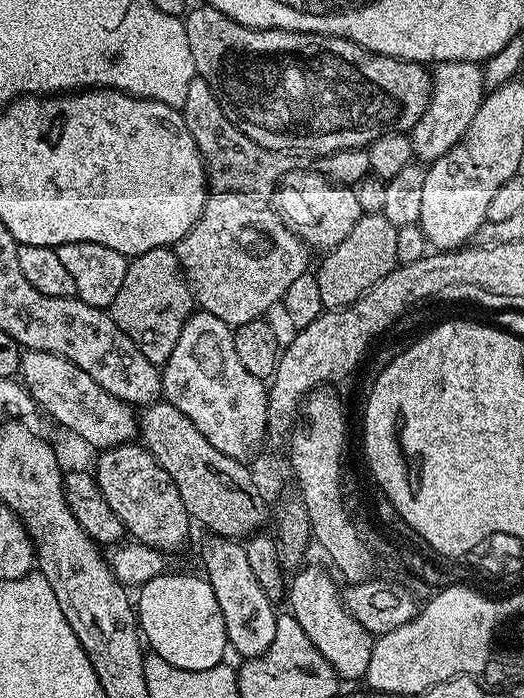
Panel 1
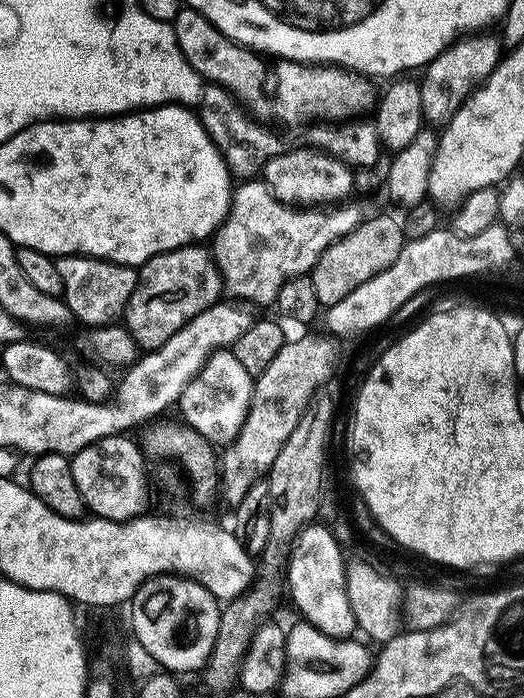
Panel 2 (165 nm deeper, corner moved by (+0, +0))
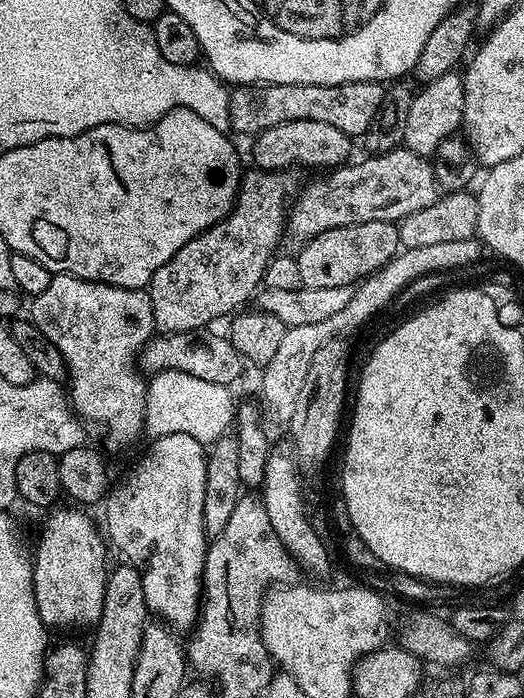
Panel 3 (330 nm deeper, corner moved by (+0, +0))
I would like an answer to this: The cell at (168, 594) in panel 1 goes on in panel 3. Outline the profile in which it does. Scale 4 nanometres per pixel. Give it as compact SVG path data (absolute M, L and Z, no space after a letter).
M190 434L164 435L150 443L152 443L150 448L128 476L107 493L102 506L104 507L102 528L111 547L113 549L116 547L124 555L121 557L142 574L142 591L146 594L149 613L173 630L181 630L180 628L188 630L200 618L204 591L206 537L202 526L202 511L208 465L207 451L205 445Z

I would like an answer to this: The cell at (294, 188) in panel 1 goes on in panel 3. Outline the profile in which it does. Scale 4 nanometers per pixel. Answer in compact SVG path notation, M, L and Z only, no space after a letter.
M313 120L282 122L278 126L270 126L270 130L262 130L251 141L253 160L251 163L266 172L283 173L284 168L292 168L295 164L301 164L304 168L335 170L352 156L352 141L353 137L338 130L338 126L330 126L326 122Z

